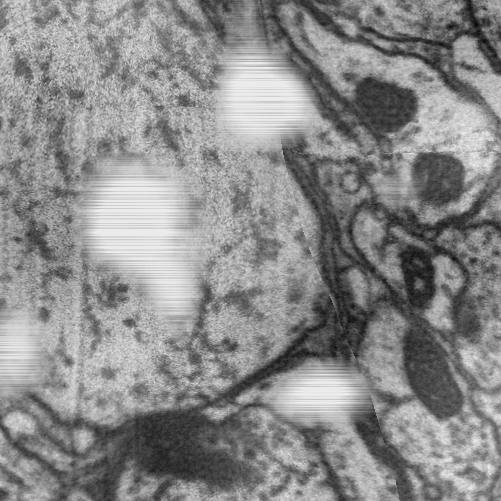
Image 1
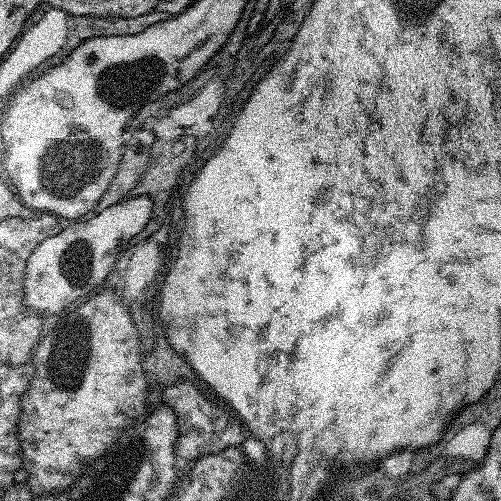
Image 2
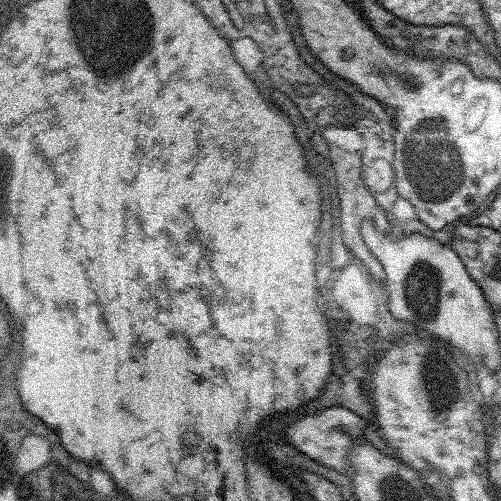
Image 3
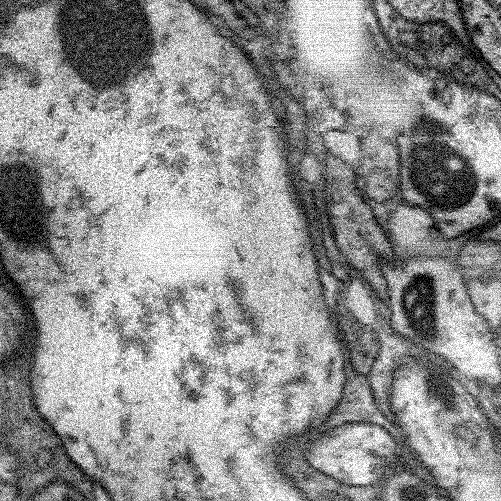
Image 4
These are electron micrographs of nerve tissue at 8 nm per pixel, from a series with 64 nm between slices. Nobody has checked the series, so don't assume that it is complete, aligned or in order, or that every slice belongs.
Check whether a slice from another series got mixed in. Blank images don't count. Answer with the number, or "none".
none

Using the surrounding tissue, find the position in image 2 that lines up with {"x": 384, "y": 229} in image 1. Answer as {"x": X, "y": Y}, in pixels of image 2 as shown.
{"x": 119, "y": 207}

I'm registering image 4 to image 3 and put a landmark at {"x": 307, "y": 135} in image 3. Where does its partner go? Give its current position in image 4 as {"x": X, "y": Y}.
{"x": 304, "y": 134}

